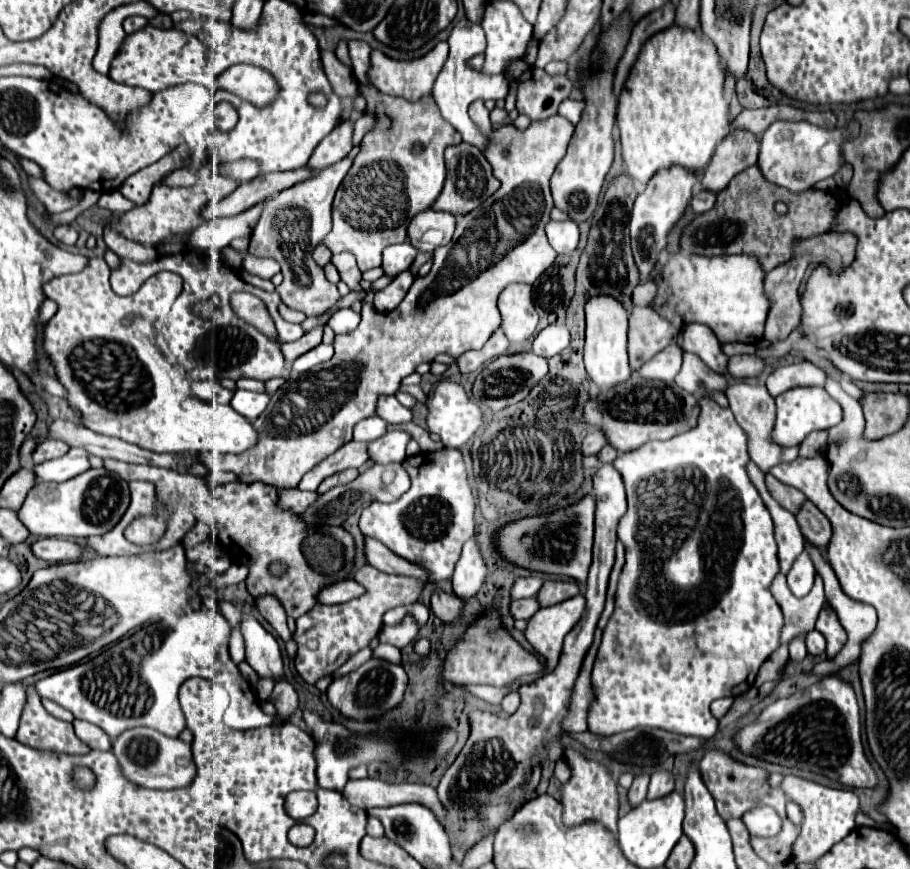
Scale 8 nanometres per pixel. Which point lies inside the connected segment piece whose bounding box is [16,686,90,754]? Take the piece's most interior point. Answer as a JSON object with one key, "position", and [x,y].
{"position":[38,729]}

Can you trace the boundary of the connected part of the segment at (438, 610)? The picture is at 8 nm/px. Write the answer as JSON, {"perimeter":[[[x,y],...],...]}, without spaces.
{"perimeter":[[[438,590],[432,594],[432,602],[434,602],[436,618],[442,620],[444,624],[452,624],[462,618],[464,602],[460,598],[456,598],[454,594],[446,594],[446,592]]]}

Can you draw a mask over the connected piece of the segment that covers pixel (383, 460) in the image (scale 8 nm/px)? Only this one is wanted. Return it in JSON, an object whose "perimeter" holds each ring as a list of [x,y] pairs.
{"perimeter":[[[388,432],[380,436],[376,442],[368,444],[368,456],[376,464],[388,464],[388,462],[402,462],[404,460],[404,450],[410,440],[408,432]]]}

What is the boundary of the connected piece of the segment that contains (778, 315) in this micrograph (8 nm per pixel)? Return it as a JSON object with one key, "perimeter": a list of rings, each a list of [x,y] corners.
{"perimeter":[[[788,260],[764,276],[764,292],[770,300],[770,310],[766,318],[764,338],[768,342],[786,340],[792,328],[800,324],[800,300],[798,288],[804,278],[808,262]]]}

